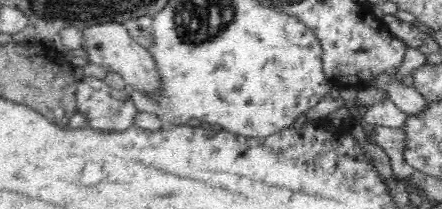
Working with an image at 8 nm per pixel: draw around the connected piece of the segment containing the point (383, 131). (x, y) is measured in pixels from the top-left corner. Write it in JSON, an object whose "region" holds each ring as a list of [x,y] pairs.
{"region":[[[377,126],[373,132],[373,140],[381,146],[390,158],[391,168],[394,176],[399,180],[405,179],[417,168],[405,160],[405,150],[408,133],[404,128],[389,128],[388,126]]]}

